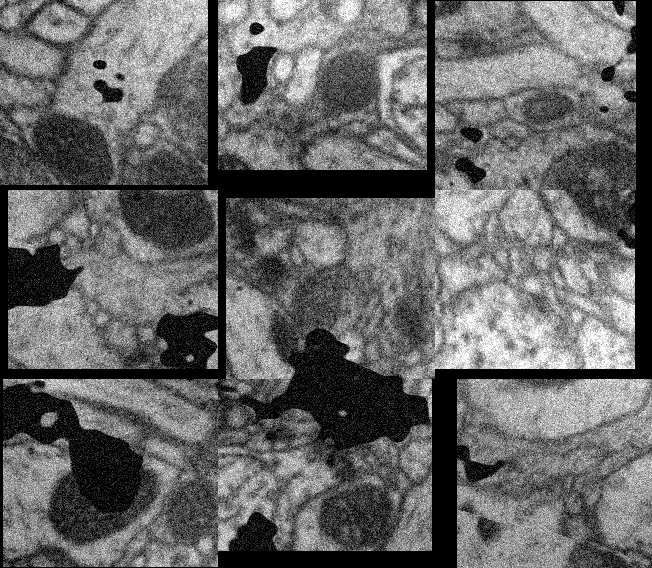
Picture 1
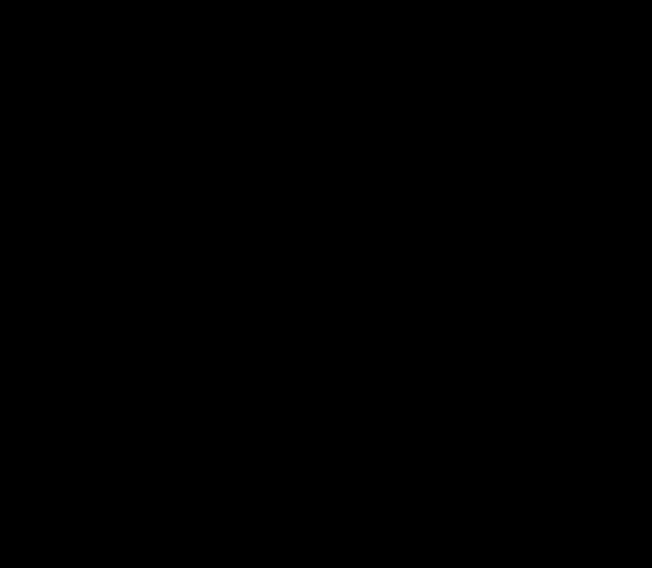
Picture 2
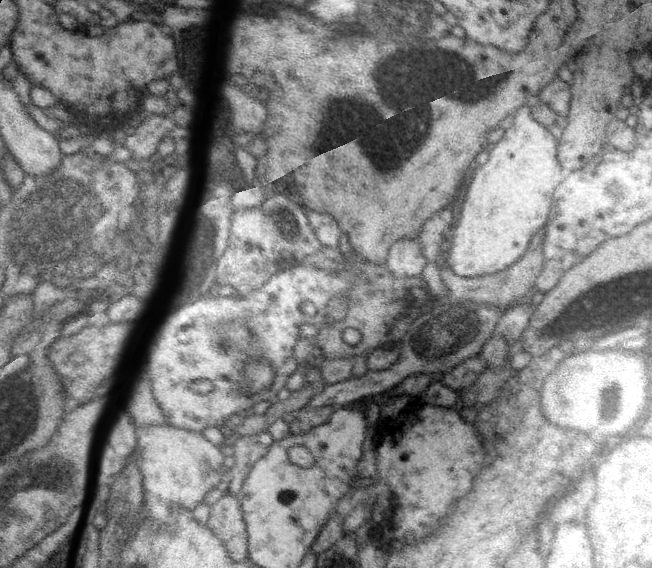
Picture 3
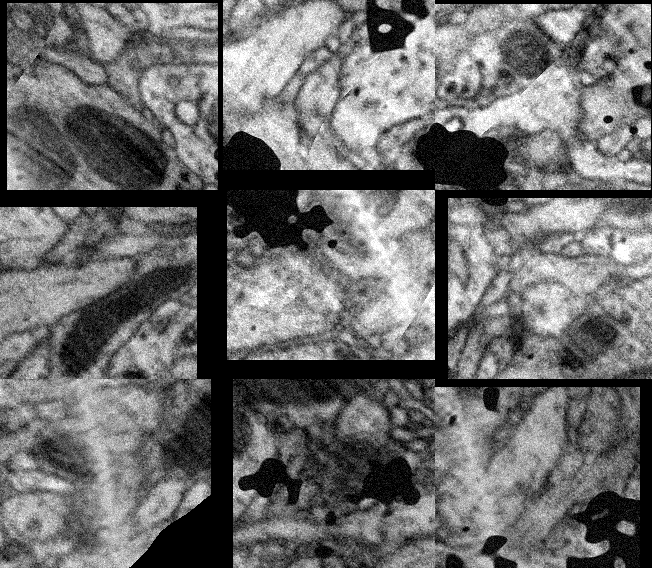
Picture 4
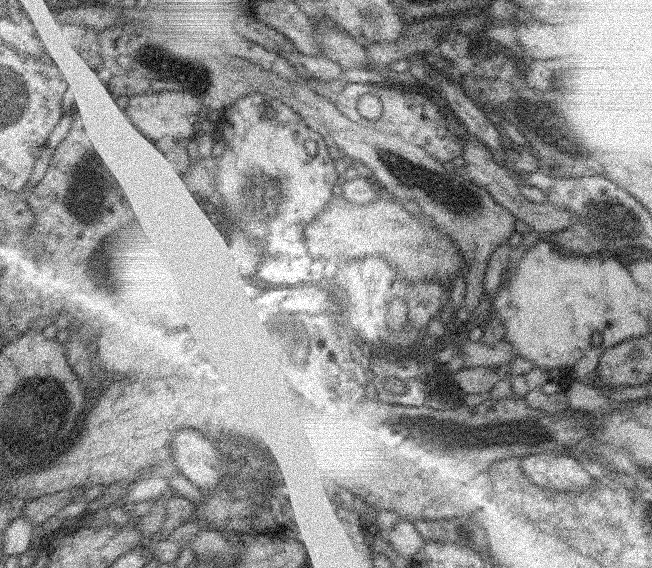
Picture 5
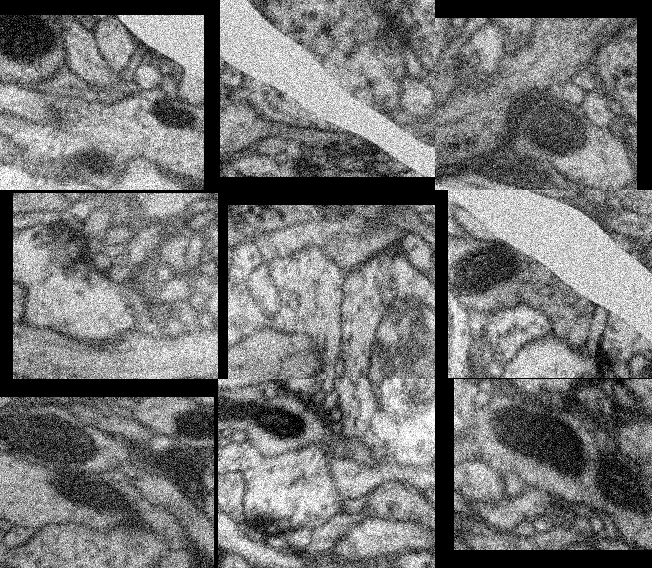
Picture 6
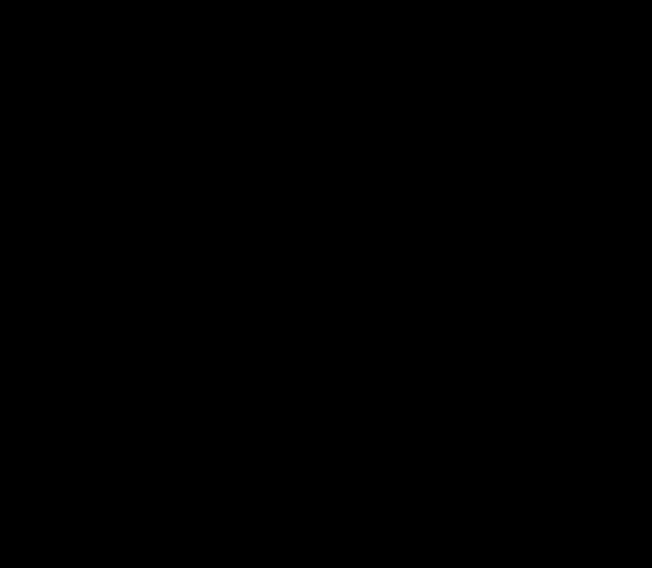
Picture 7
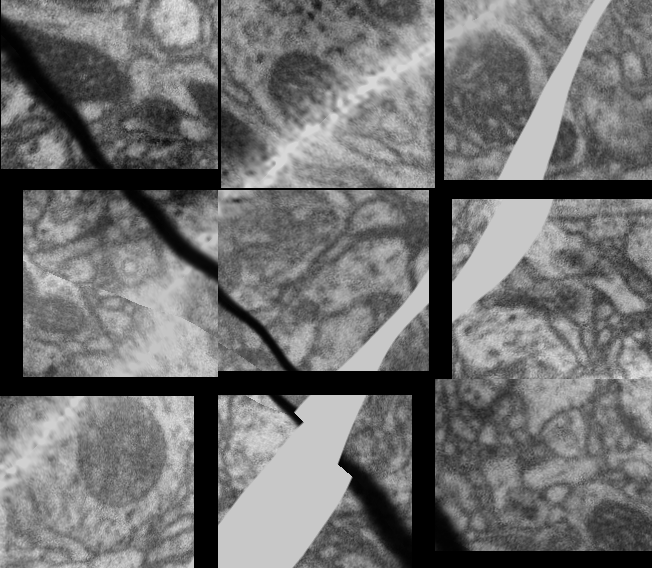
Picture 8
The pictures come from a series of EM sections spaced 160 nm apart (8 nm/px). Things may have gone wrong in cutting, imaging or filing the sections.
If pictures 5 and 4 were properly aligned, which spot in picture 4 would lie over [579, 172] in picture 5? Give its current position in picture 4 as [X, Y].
[515, 359]

